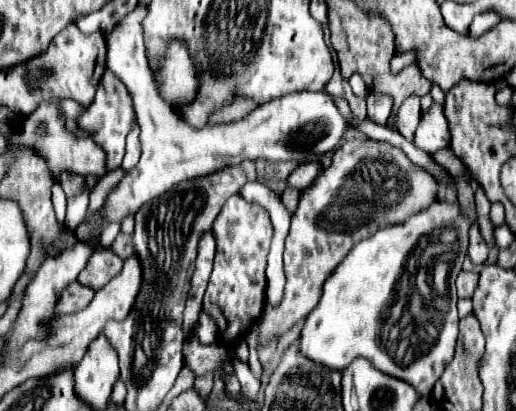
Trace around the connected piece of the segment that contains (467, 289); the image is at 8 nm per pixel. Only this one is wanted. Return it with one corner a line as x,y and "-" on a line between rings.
460,272
458,278
456,278
456,288
458,288
458,296
460,298
470,298
474,288
476,288
476,278
478,278
478,272

